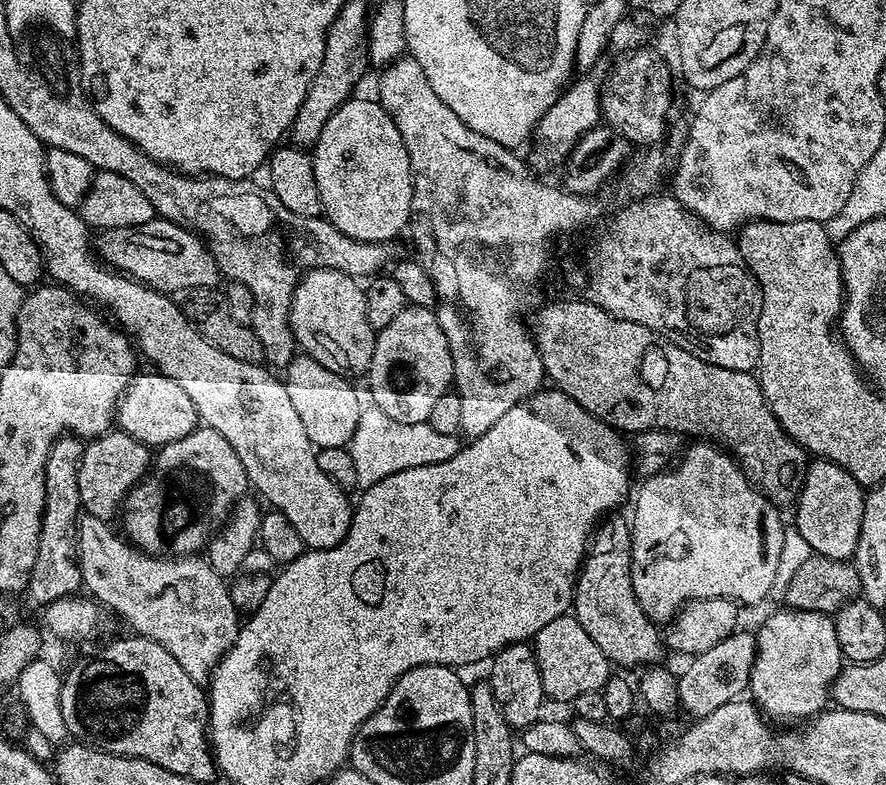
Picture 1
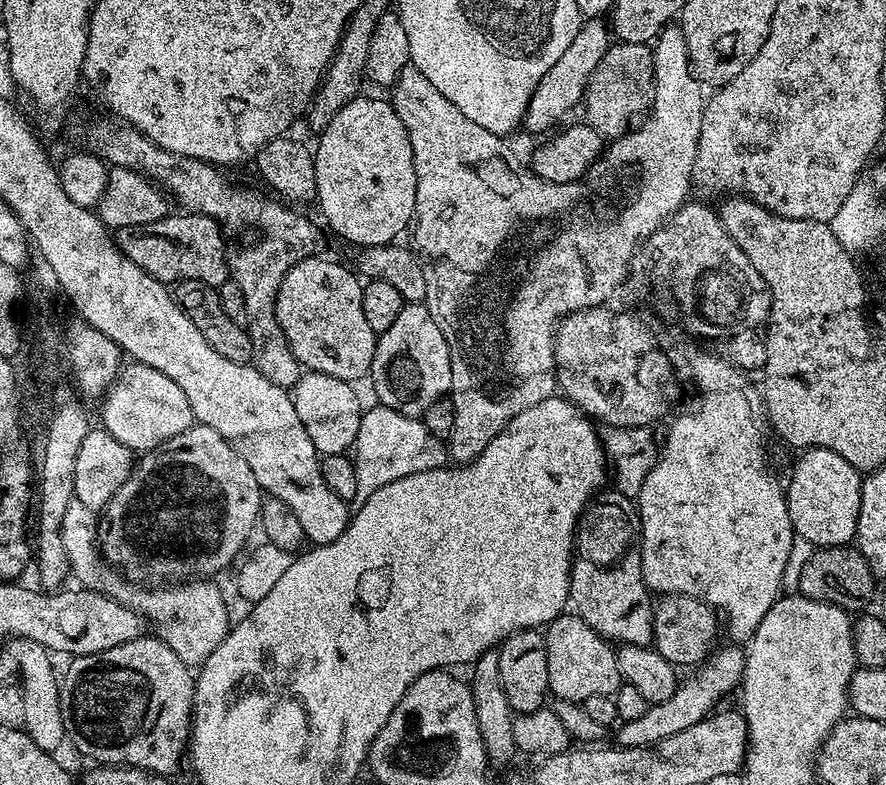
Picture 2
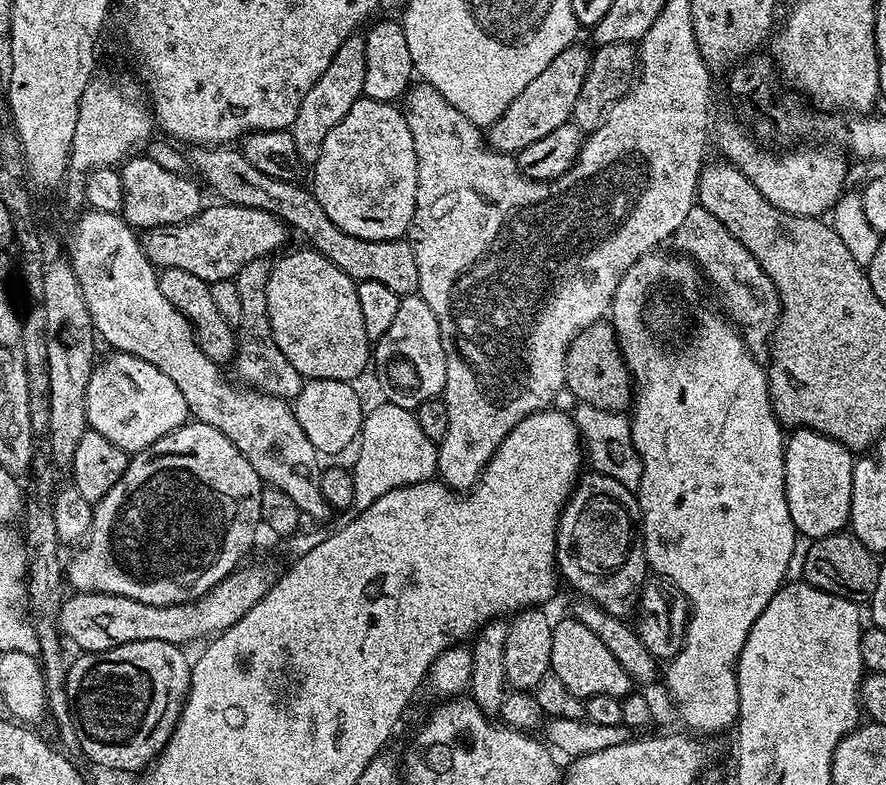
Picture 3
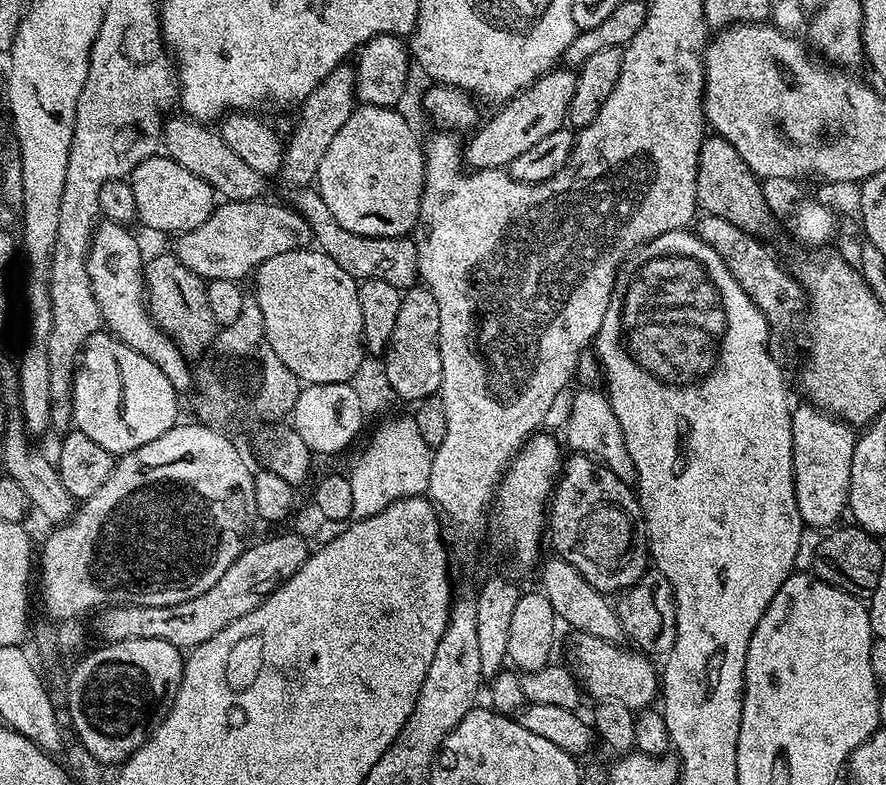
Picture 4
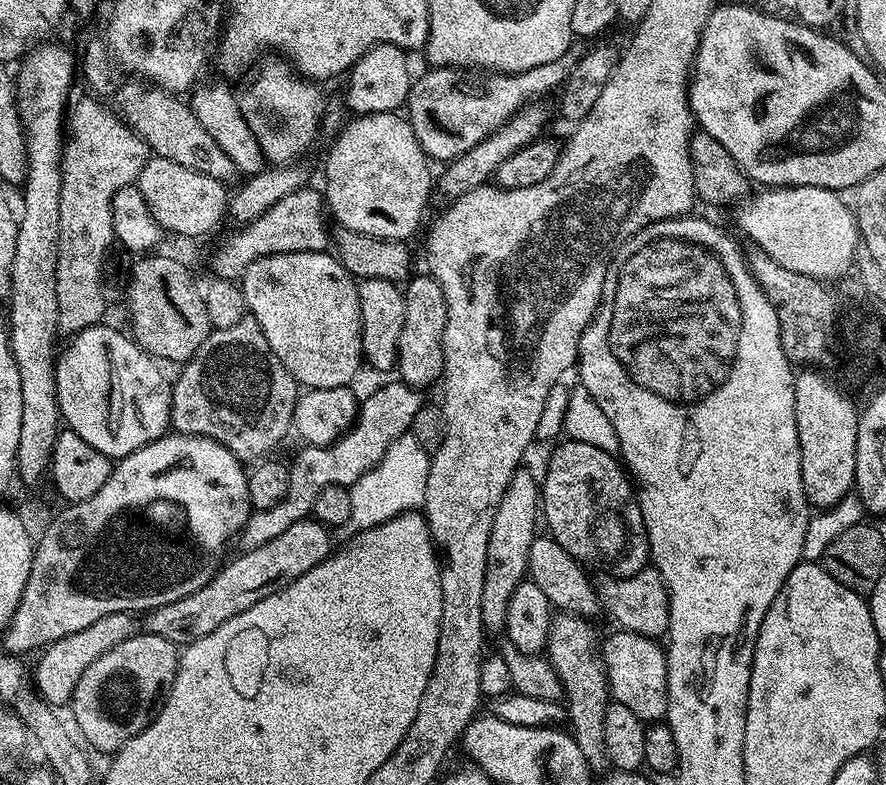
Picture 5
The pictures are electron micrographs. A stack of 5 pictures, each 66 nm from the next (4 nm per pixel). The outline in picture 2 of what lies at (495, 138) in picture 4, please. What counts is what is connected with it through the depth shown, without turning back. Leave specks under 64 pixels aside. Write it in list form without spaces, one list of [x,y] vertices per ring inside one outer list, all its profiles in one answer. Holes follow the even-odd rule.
[[[588,18],[581,23],[578,34],[574,34],[574,42],[570,42],[570,46],[566,46],[565,52],[562,53],[562,58],[558,58],[558,62],[546,72],[532,92],[528,108],[524,111],[523,131],[545,131],[544,133],[547,133],[561,123],[559,120],[575,104],[577,107],[583,101],[584,93],[588,91],[590,78],[594,74],[598,62],[602,62],[602,54],[606,54],[609,43],[610,28],[603,19]]]

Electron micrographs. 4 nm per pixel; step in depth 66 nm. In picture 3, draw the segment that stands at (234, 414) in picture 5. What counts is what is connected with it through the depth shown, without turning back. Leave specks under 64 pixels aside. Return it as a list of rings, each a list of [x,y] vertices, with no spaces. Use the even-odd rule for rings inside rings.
[[[267,259],[255,260],[246,266],[242,266],[242,270],[234,278],[238,286],[238,294],[242,297],[242,322],[235,329],[236,359],[234,367],[236,367],[237,374],[244,379],[241,381],[247,387],[254,388],[257,392],[265,392],[268,396],[276,396],[280,400],[292,402],[296,399],[299,392],[303,390],[306,380],[305,377],[298,374],[298,370],[294,370],[294,366],[290,366],[290,362],[286,362],[286,354],[282,354],[282,350],[278,350],[278,346],[274,342],[274,334],[272,333],[270,318],[268,317],[268,307],[266,306],[269,271],[270,264]]]

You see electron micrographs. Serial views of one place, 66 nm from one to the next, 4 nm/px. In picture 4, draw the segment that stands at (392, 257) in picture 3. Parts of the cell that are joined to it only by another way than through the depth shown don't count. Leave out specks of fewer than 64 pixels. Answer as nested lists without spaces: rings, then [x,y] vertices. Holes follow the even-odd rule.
[[[183,114],[177,115],[177,120],[172,120],[163,125],[162,148],[166,155],[180,166],[185,167],[192,174],[208,183],[217,197],[225,201],[234,200],[259,200],[265,195],[264,184],[266,177],[258,174],[258,170],[250,170],[230,146],[221,138],[219,131],[212,132],[205,123],[191,119]],[[289,187],[287,191],[287,203],[295,208],[300,213],[301,218],[310,226],[315,247],[319,251],[325,252],[330,258],[334,258],[334,262],[338,262],[338,266],[342,266],[342,270],[346,270],[346,274],[350,274],[358,282],[378,278],[382,282],[390,282],[390,286],[401,290],[417,287],[420,271],[418,270],[418,250],[416,249],[415,239],[408,236],[363,236],[362,234],[354,234],[350,230],[338,226],[338,218],[334,218],[334,214],[330,214],[326,202],[322,202],[322,194],[317,192],[315,187]]]

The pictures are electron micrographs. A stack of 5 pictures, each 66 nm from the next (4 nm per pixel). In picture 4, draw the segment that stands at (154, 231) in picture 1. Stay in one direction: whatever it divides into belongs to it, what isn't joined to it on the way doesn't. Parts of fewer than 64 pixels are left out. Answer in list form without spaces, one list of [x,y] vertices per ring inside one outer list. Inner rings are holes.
[[[268,198],[259,200],[234,200],[216,206],[206,222],[189,232],[181,232],[175,237],[176,248],[174,254],[182,266],[194,270],[204,281],[210,280],[235,280],[243,281],[243,276],[251,277],[262,262],[270,262],[277,254],[298,252],[309,247],[312,240],[310,226],[295,208],[287,203],[271,204]]]

